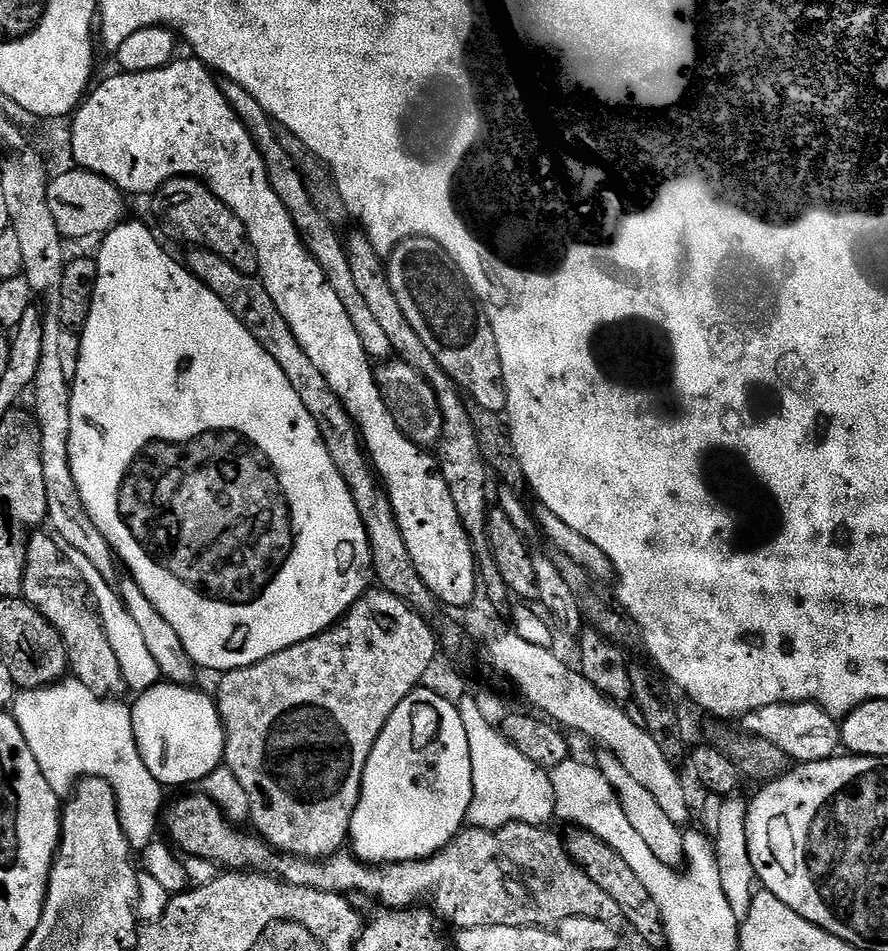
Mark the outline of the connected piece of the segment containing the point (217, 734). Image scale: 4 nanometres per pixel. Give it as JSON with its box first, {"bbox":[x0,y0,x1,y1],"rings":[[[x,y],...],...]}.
{"bbox":[131,682,224,785],"rings":[[[161,682],[150,690],[139,693],[135,697],[136,704],[131,705],[134,738],[140,751],[142,762],[146,762],[146,770],[154,774],[159,784],[199,785],[200,781],[210,775],[222,764],[224,758],[224,724],[220,721],[220,709],[211,695],[199,692],[196,686],[169,684]]]}

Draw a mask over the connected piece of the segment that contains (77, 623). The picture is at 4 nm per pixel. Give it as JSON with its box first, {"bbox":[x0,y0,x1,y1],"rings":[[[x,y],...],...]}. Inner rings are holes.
{"bbox":[22,530,125,698],"rings":[[[36,530],[29,535],[22,598],[34,606],[34,610],[38,610],[38,614],[54,626],[54,630],[58,630],[68,651],[68,666],[74,679],[82,682],[86,690],[94,690],[94,694],[101,698],[125,695],[122,669],[118,667],[118,658],[110,647],[110,638],[106,638],[106,630],[90,599],[86,582],[64,557],[60,541],[47,531]]]}

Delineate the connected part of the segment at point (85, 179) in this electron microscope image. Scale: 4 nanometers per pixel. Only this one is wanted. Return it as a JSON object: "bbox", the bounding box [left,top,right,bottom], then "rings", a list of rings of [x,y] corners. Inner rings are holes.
{"bbox":[48,170,125,241],"rings":[[[83,170],[71,171],[61,176],[53,175],[48,181],[50,213],[53,214],[60,235],[69,241],[84,240],[87,236],[103,237],[125,219],[125,193],[98,174]]]}

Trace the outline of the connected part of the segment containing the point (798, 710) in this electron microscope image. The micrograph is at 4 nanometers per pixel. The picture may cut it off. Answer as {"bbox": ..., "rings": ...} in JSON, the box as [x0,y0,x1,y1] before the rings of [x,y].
{"bbox":[742,702,842,764],"rings":[[[811,702],[762,706],[745,714],[742,718],[742,728],[743,731],[754,734],[758,738],[766,738],[766,742],[774,742],[774,746],[786,750],[789,761],[801,764],[831,760],[842,748],[837,717],[826,714],[824,708]]]}

